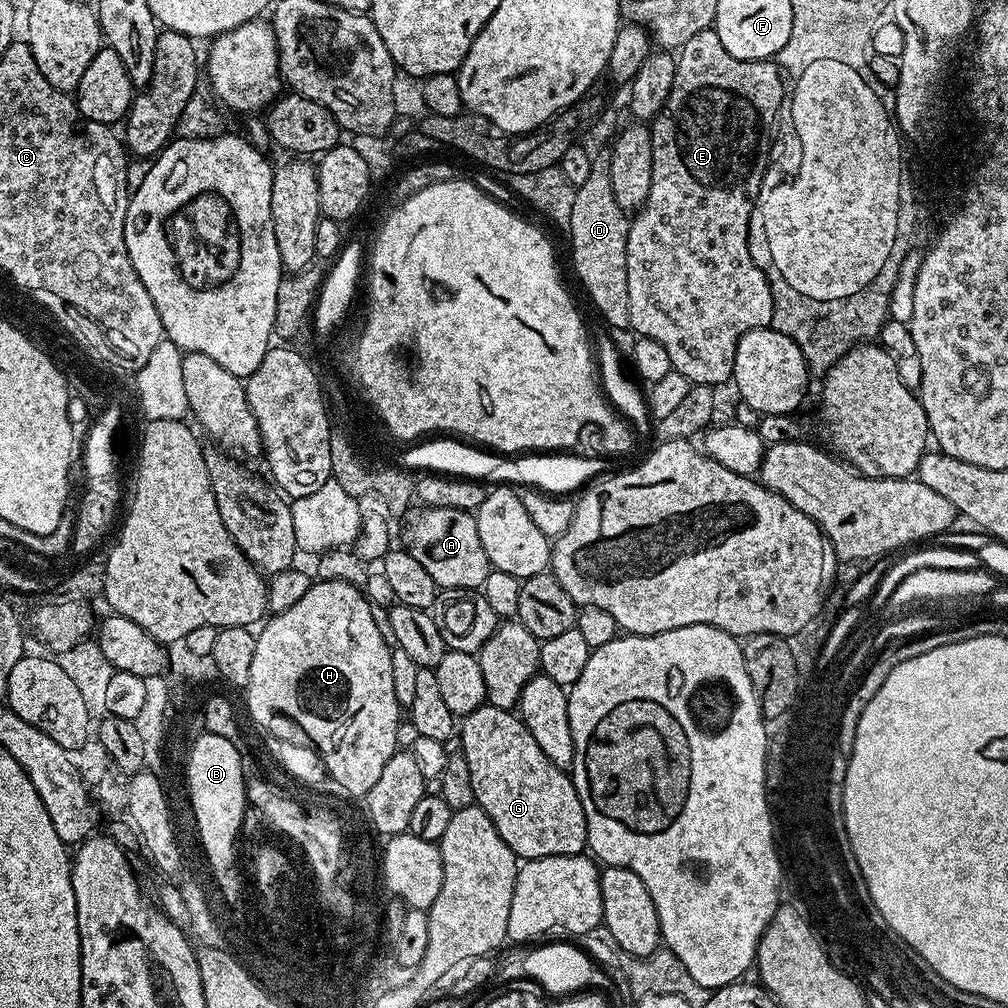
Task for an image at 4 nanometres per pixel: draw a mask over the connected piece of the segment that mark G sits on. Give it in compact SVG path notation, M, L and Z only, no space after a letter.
M485 702L478 710L463 717L458 728L458 740L459 736L458 748L464 753L466 766L470 766L470 782L474 786L476 803L486 810L502 842L510 846L516 857L525 861L547 856L578 856L588 848L586 814L571 775L565 769L554 766L554 762L542 754L538 742L534 742L534 734L526 730L524 721L515 711Z

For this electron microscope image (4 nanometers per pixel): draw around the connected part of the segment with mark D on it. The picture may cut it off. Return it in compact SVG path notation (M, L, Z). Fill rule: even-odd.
M597 155L590 166L586 182L578 186L566 229L572 243L572 268L588 291L594 307L612 328L628 328L630 322L630 294L626 282L626 242L628 241L629 213L618 206L614 198L614 182L610 182L608 156Z

